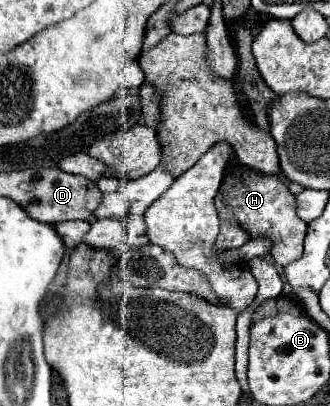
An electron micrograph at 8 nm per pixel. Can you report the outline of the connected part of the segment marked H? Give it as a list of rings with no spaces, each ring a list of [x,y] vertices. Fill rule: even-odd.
[[[233,168],[233,170],[229,170],[225,174],[215,204],[217,204],[217,212],[219,212],[221,220],[225,220],[225,218],[237,220],[245,230],[251,232],[253,238],[255,236],[267,236],[267,238],[271,238],[273,240],[271,256],[275,258],[277,264],[285,266],[285,264],[291,264],[293,260],[301,258],[303,238],[307,234],[307,224],[295,214],[295,196],[287,190],[287,186],[283,182],[279,182],[277,176],[263,176],[263,174],[257,174],[251,168]]]

